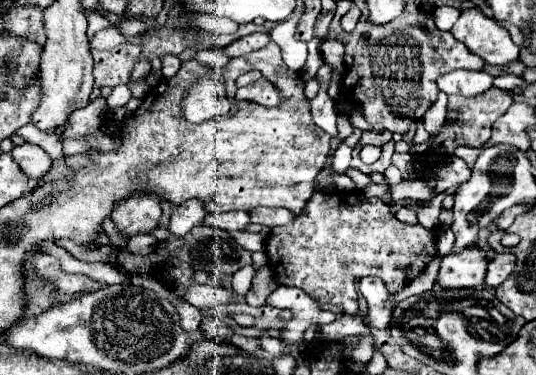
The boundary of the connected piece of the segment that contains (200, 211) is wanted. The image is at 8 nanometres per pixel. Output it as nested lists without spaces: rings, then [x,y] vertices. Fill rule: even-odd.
[[[185,202],[185,206],[177,206],[173,216],[171,216],[171,224],[169,230],[181,238],[183,234],[187,234],[193,226],[201,224],[205,220],[205,216],[209,214],[209,210],[205,210],[205,206],[201,206],[201,202]]]

